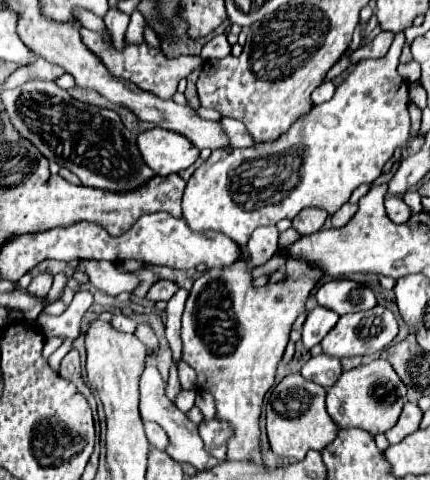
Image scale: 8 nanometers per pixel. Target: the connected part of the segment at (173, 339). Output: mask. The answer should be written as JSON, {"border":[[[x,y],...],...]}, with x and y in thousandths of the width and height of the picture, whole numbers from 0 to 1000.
{"border":[[[416,602],[402,623],[388,631],[388,710],[393,723],[402,731],[402,756],[412,760],[421,752],[421,702],[416,702],[416,685],[421,685],[421,652],[435,627],[435,606]]]}

